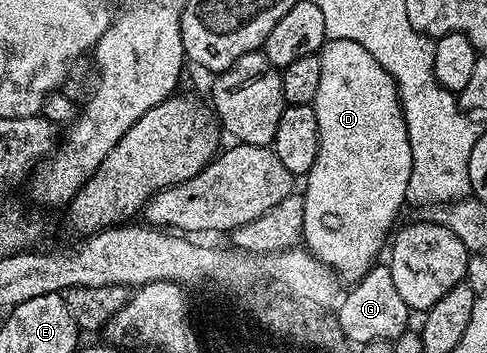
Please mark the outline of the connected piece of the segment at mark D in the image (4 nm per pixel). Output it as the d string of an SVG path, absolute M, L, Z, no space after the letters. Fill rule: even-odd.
M350 39L325 40L318 56L322 63L322 76L318 83L318 95L311 103L318 115L318 159L314 159L314 167L310 167L306 174L305 181L308 182L302 188L302 241L308 252L324 265L329 265L341 282L355 283L377 264L379 257L376 256L383 249L385 252L393 232L392 224L408 200L412 170L410 135L406 135L406 119L394 79L386 67L382 67L382 63L366 51L366 47L350 43Z

